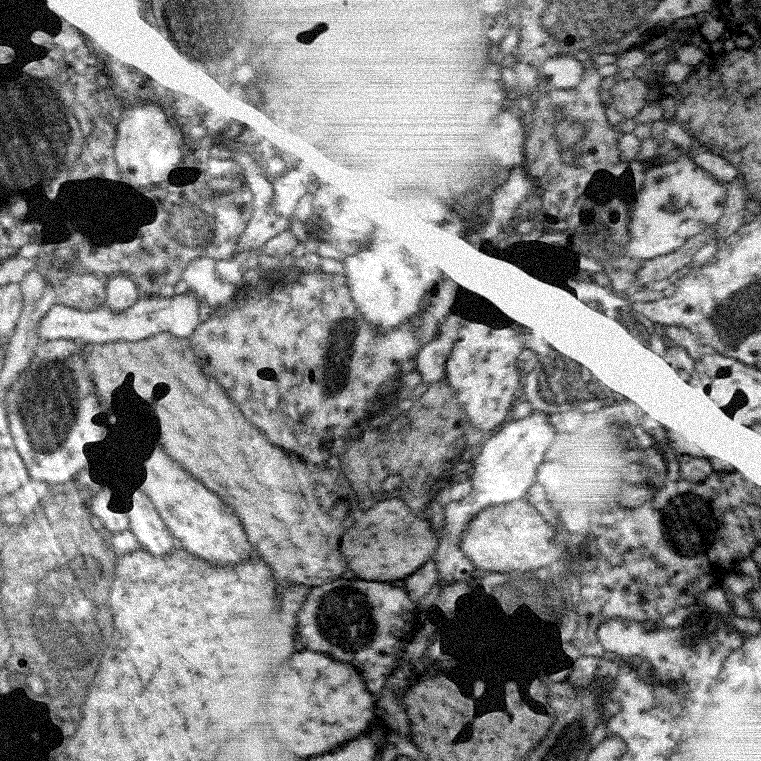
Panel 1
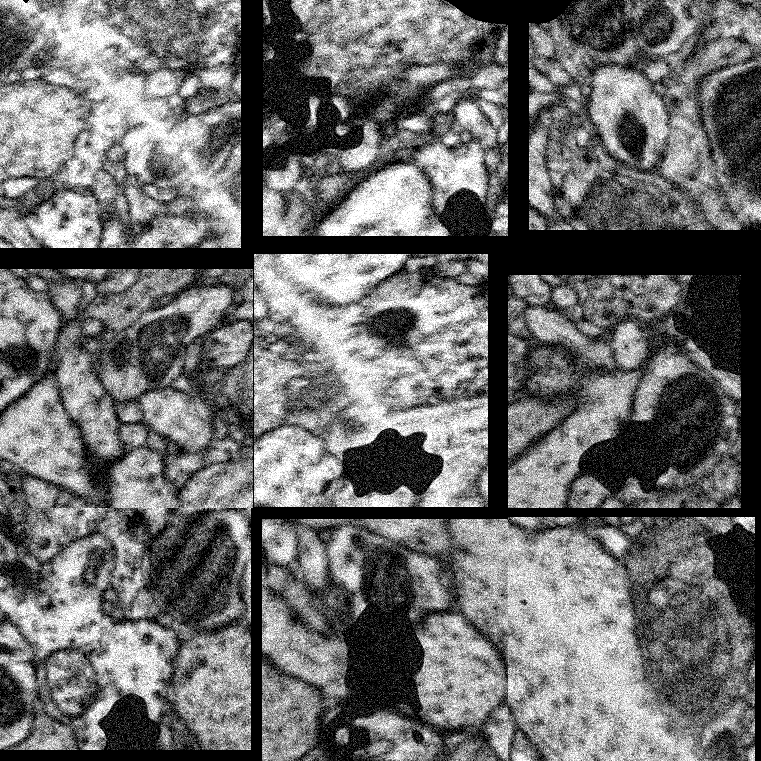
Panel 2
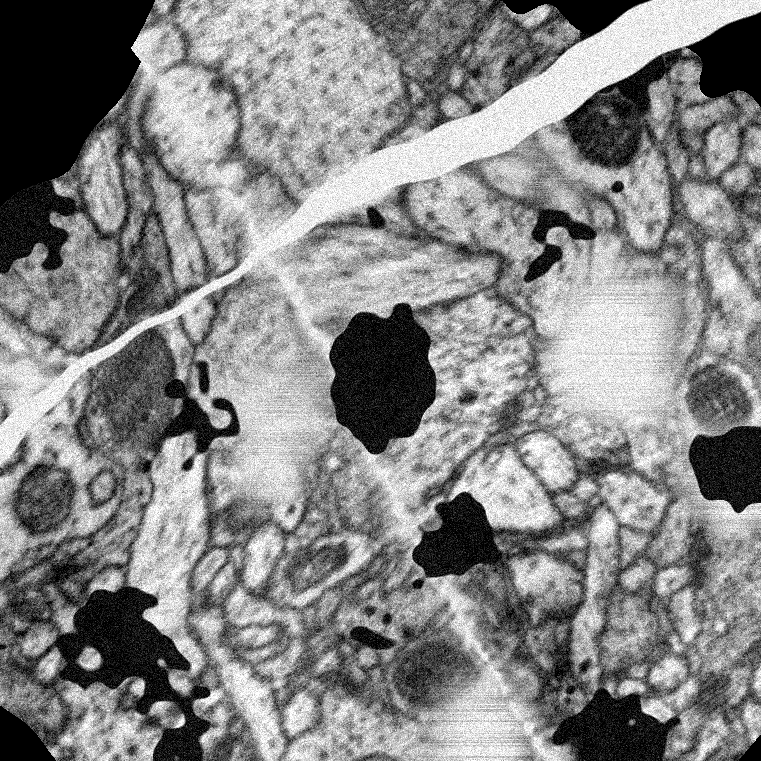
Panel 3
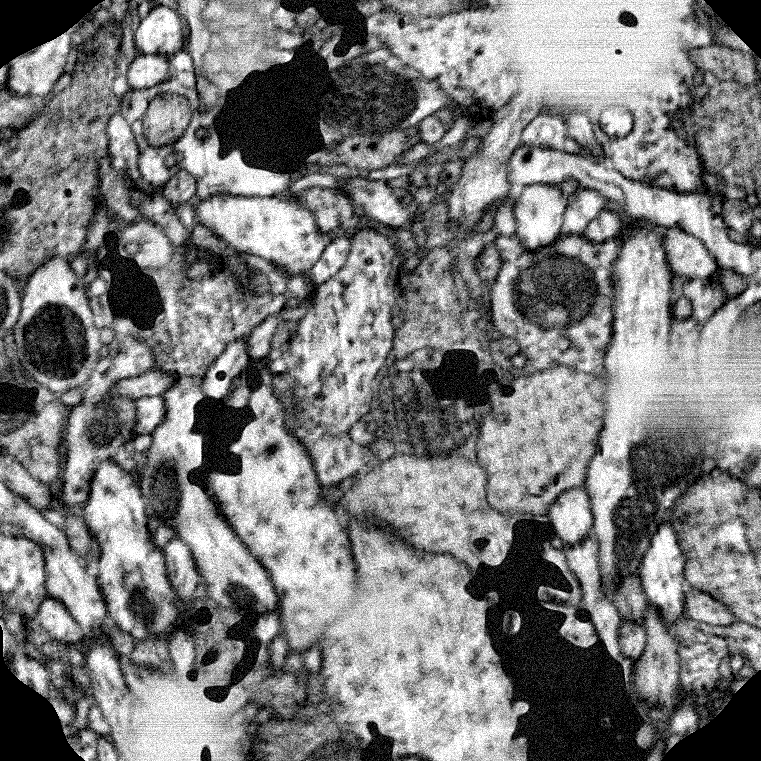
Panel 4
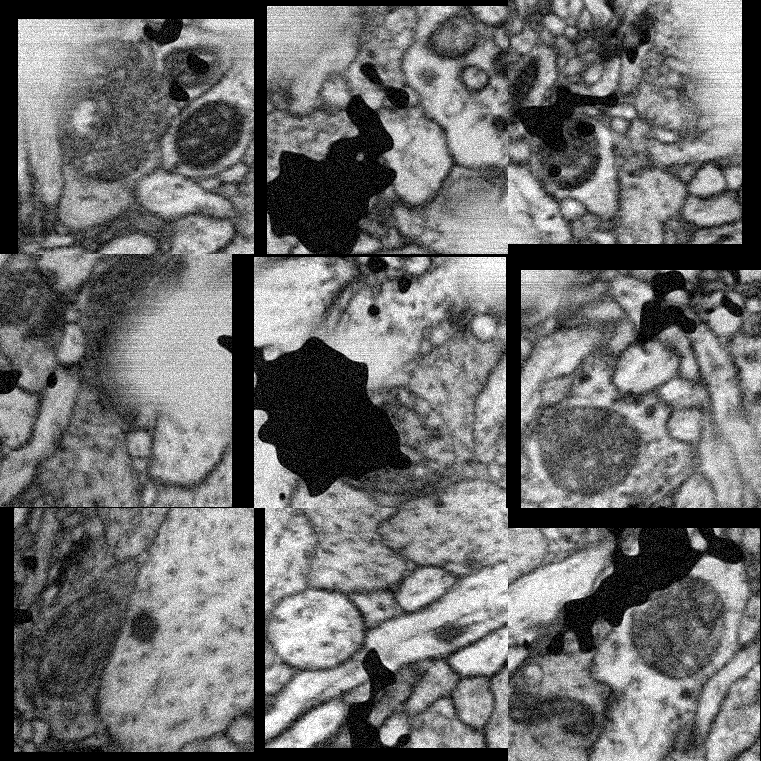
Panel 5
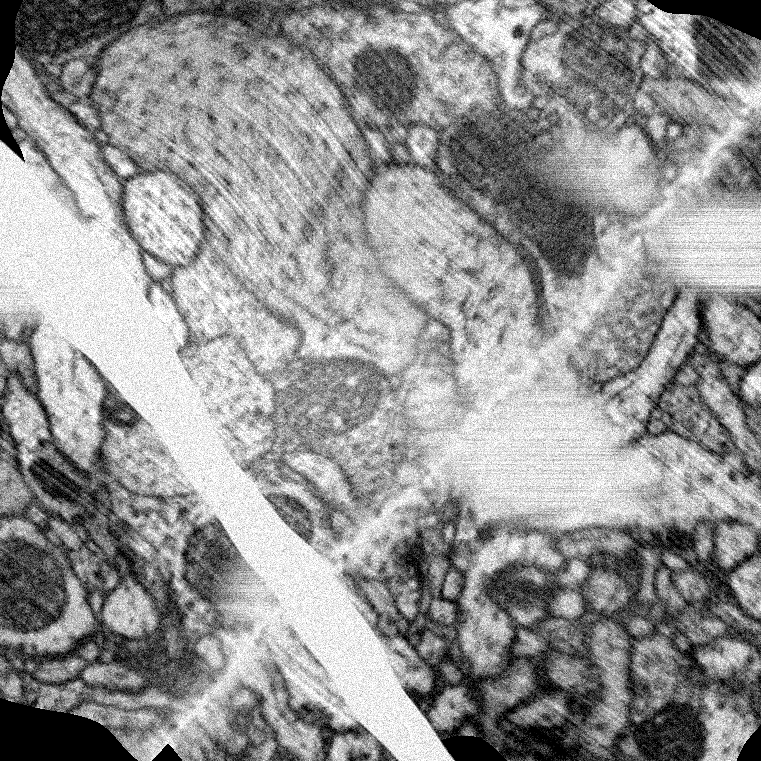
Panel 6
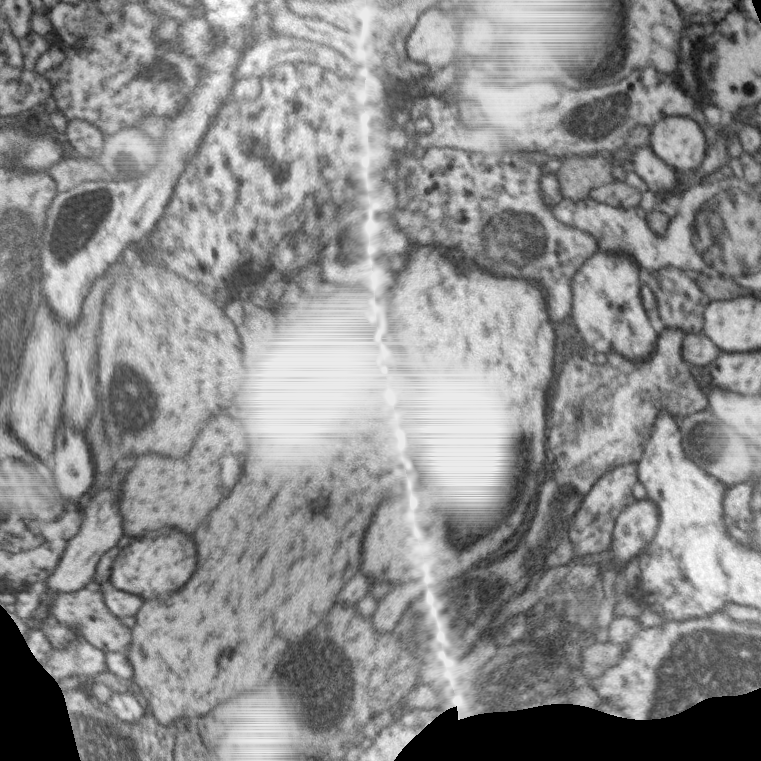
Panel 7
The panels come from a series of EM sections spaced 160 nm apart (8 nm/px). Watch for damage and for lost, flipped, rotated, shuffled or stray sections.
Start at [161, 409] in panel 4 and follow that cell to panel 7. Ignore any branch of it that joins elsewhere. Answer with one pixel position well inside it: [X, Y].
[611, 493]

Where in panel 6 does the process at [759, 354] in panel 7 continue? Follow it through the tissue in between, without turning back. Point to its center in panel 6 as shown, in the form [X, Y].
[736, 334]

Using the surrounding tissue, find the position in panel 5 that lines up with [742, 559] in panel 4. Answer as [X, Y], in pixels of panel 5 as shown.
[520, 738]

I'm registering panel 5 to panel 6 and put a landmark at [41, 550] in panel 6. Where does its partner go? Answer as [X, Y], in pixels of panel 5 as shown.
[635, 616]

